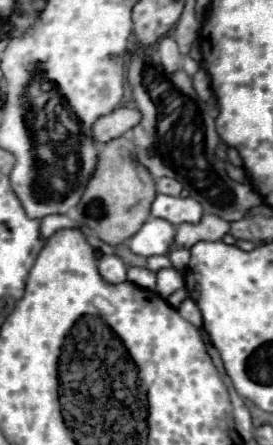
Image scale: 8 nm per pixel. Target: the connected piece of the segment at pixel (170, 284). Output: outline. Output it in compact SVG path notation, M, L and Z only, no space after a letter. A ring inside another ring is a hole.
M161 269L157 273L157 287L155 291L163 297L163 299L169 299L173 291L181 289L183 287L183 275L175 269Z

